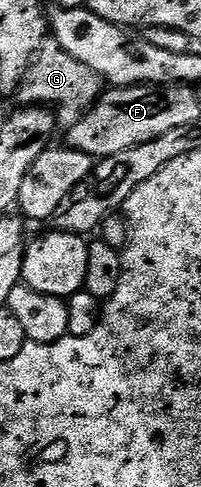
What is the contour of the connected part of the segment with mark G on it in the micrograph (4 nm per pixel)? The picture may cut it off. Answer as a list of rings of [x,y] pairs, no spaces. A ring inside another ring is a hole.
[[[48,36],[43,39],[41,48],[31,59],[31,66],[19,84],[17,102],[19,106],[54,108],[53,114],[58,125],[70,128],[94,106],[104,89],[104,79],[97,72],[93,72],[93,68],[85,68],[81,60],[73,60],[73,56],[69,56],[69,52],[65,52],[65,48],[61,48],[55,38]]]

